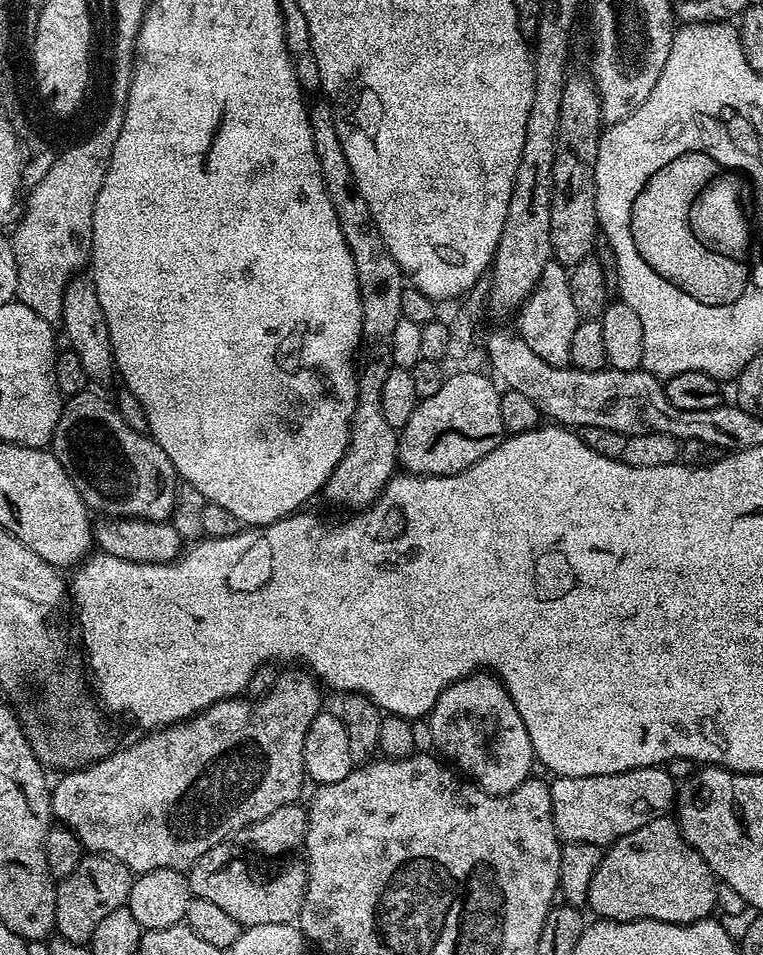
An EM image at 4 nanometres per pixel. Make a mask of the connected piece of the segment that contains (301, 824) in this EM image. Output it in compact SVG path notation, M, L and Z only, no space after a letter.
M293 802L282 806L274 810L274 814L255 820L245 828L239 828L227 840L206 850L206 854L202 854L202 858L198 858L198 862L194 862L186 872L191 895L214 902L226 910L230 918L250 928L263 924L292 924L300 915L304 892L308 888L307 867L298 859L300 837L303 837L307 827L308 813L298 805L299 803Z

